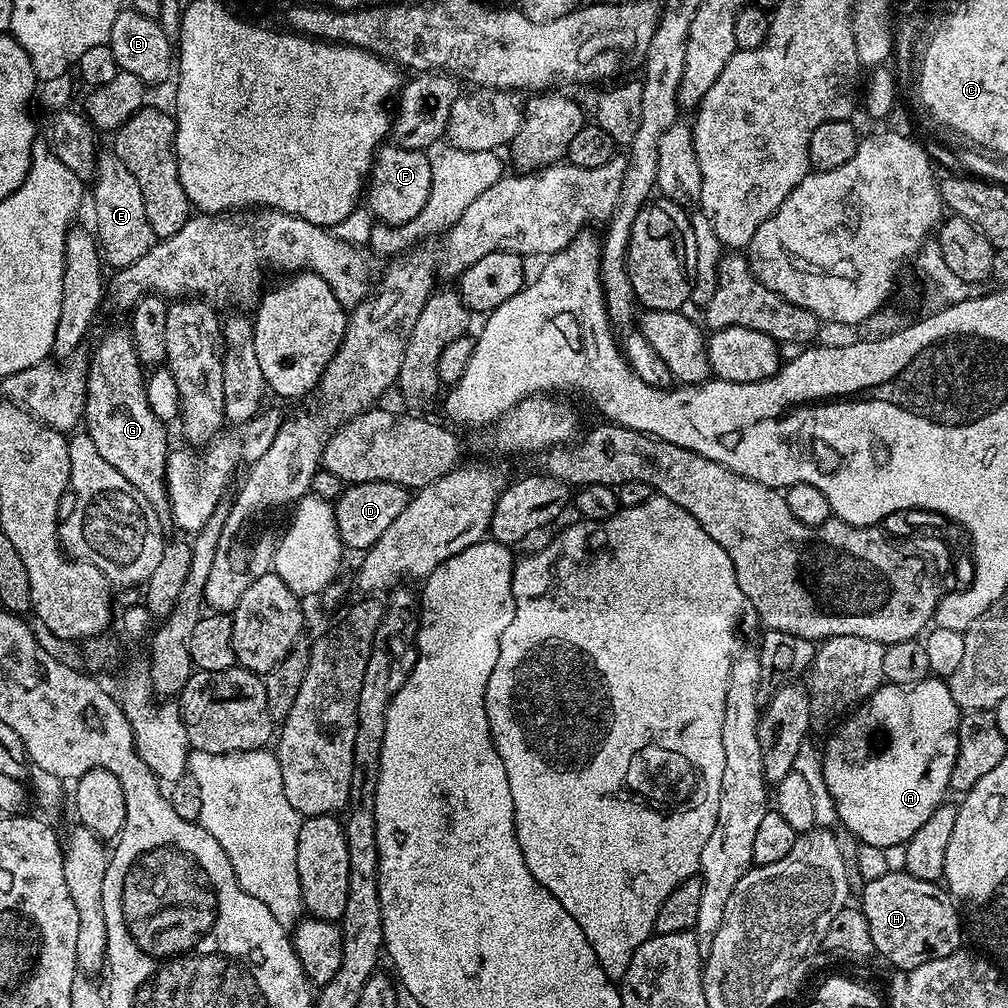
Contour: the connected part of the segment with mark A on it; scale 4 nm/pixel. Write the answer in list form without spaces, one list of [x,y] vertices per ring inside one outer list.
[[[929,678],[917,684],[885,683],[882,690],[875,692],[859,709],[860,720],[868,732],[856,732],[855,722],[848,718],[829,738],[828,745],[823,745],[825,782],[836,807],[837,818],[844,826],[843,831],[861,845],[899,849],[907,844],[918,826],[934,814],[937,806],[945,803],[947,796],[944,795],[949,795],[958,754],[956,727],[960,725],[962,715],[960,707],[951,698],[947,683],[940,678]]]

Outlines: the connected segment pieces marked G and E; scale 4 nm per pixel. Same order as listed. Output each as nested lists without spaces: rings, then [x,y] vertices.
[[[116,328],[92,352],[88,370],[88,397],[84,407],[83,427],[98,446],[98,454],[130,482],[154,506],[161,524],[172,524],[172,507],[168,501],[166,462],[170,445],[165,421],[150,410],[146,387],[146,368],[134,350],[131,331]]]
[[[101,151],[97,155],[94,187],[96,189],[93,192],[91,189],[90,192],[90,200],[96,203],[96,228],[94,227],[94,235],[100,246],[103,263],[109,269],[119,270],[130,266],[134,262],[138,262],[138,258],[142,258],[142,254],[146,254],[151,250],[152,245],[156,243],[158,238],[146,218],[146,202],[142,198],[142,190],[134,178],[134,174],[130,174],[130,170],[126,170],[126,162],[122,162],[122,158],[118,158],[115,151]]]

